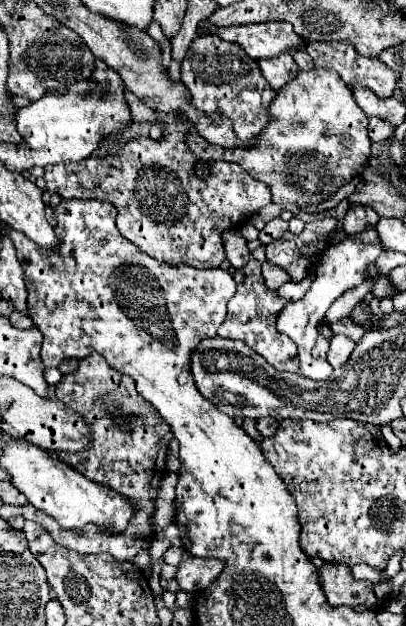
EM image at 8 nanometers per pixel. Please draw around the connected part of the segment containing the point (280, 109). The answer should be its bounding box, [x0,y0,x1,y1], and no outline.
[188,69,370,207]

